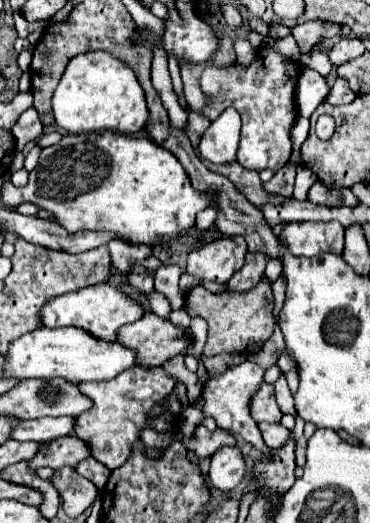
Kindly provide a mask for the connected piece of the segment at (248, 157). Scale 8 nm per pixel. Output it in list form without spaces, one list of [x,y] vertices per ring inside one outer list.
[[[258,49],[258,59],[242,69],[240,65],[230,69],[206,67],[202,73],[202,89],[212,95],[212,103],[202,109],[210,121],[218,119],[226,107],[234,107],[242,117],[242,139],[238,147],[238,163],[252,171],[278,171],[282,169],[292,153],[290,127],[298,117],[294,109],[294,93],[300,69],[296,61],[286,61],[270,49]]]

